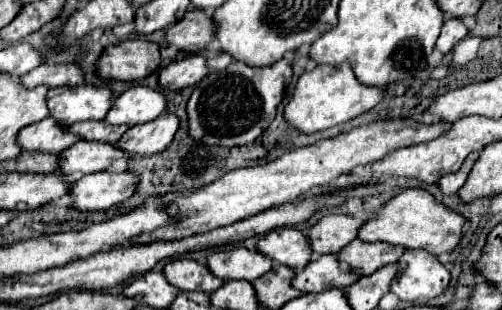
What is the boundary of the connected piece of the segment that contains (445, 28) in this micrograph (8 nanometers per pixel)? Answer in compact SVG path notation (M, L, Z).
M448 17L442 25L442 31L440 31L440 37L436 41L436 49L446 55L452 51L452 47L462 41L464 37L468 35L468 29L462 25L460 19L454 19L454 17Z

